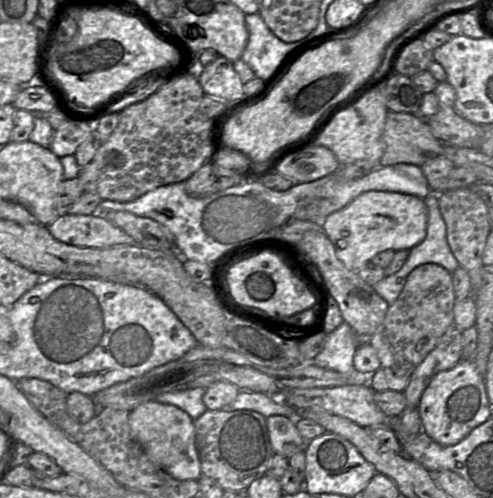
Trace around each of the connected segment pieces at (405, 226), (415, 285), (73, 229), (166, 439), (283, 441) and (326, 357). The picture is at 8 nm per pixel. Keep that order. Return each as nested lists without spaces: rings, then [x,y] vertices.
[[[367,191],[357,196],[344,208],[333,212],[323,221],[323,230],[334,245],[337,258],[345,267],[357,272],[378,253],[385,250],[410,250],[421,243],[426,236],[427,208],[424,199],[413,195],[388,192]]]
[[[426,263],[408,275],[397,300],[389,305],[383,324],[369,338],[380,360],[378,370],[370,375],[369,386],[374,391],[404,391],[415,368],[454,324],[455,302],[452,275],[442,266]]]
[[[61,211],[60,216],[47,228],[58,241],[77,247],[138,245],[131,236],[102,215],[76,215]]]
[[[152,400],[131,410],[128,421],[133,438],[140,444],[152,463],[177,480],[198,480],[202,476],[195,445],[194,420],[185,411]]]
[[[281,415],[266,418],[270,444],[274,453],[290,458],[299,451],[305,451],[306,443],[300,435],[295,421]]]
[[[343,321],[335,330],[327,334],[323,350],[313,359],[313,363],[321,368],[335,370],[344,374],[352,374],[357,371],[353,366],[353,357],[357,348],[365,338],[355,332],[355,330]]]

